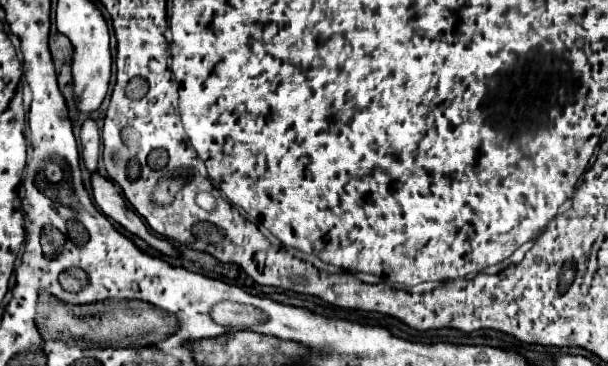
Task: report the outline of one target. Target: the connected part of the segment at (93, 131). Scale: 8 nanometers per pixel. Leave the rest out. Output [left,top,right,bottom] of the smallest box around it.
[81,119,101,173]

